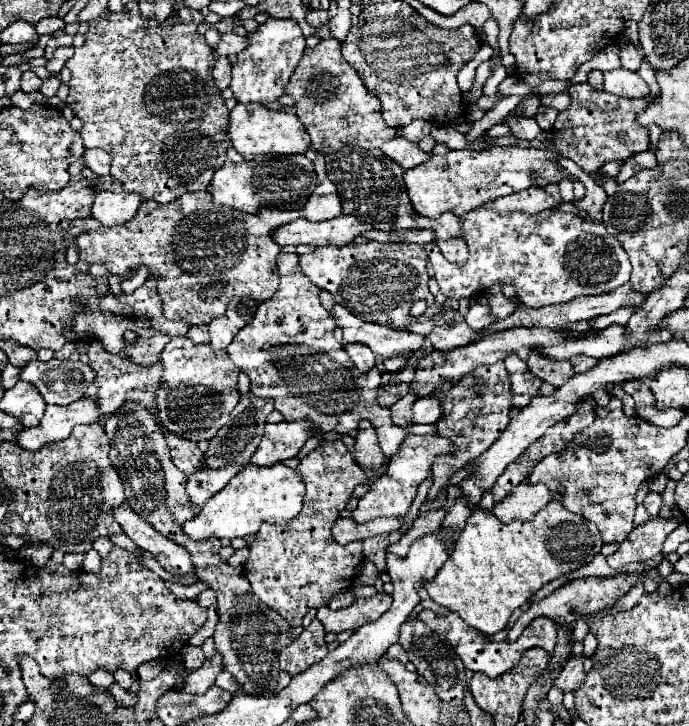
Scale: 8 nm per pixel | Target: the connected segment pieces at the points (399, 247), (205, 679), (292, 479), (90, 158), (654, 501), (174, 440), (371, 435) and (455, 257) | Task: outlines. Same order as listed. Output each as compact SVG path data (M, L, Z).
M364 242L364 244L350 244L344 248L336 248L336 246L322 246L316 248L312 254L304 254L300 256L300 268L304 270L304 274L320 288L326 290L334 296L336 304L346 306L354 316L360 316L364 320L372 320L378 324L386 324L390 328L404 328L406 324L410 324L414 318L410 316L410 306L418 300L424 300L428 304L426 314L422 318L432 318L436 314L440 314L444 310L444 306L440 306L434 296L428 290L428 272L426 272L426 264L428 264L428 254L422 250L422 246L418 244L382 244L382 242Z
M216 652L212 658L204 660L204 664L186 678L182 690L190 694L204 694L216 682L216 676L220 672L222 672L222 654Z
M248 464L238 476L234 476L226 488L222 488L218 494L214 494L202 508L202 512L188 520L184 524L184 532L190 538L206 540L210 536L216 538L244 538L248 534L256 534L260 530L262 522L270 524L286 524L302 510L302 498L304 498L304 482L302 476L284 466L254 466Z
M86 150L84 160L88 162L88 168L96 176L108 176L110 174L110 158L104 150Z
M650 492L646 496L646 500L644 500L644 508L646 508L646 512L650 516L656 516L660 512L660 508L662 508L662 496L656 494L656 492Z
M166 432L166 440L168 440L168 446L170 446L170 456L172 456L172 462L186 474L194 474L202 468L202 460L204 460L204 452L198 448L196 442L190 442L182 436L174 436L174 434L168 434Z
M368 420L360 422L356 444L354 444L354 458L366 470L380 470L380 466L386 462L386 456L378 444L376 430Z
M462 236L458 238L450 238L446 242L436 242L440 252L444 254L446 260L454 262L454 264L464 264L466 258L468 258L468 248L466 248L466 242Z

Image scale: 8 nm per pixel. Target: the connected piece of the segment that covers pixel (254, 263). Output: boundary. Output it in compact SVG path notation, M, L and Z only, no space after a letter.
M186 192L168 204L144 200L138 214L130 222L120 226L102 226L80 234L76 242L80 260L86 260L88 264L104 262L110 266L110 274L118 274L122 278L130 278L130 270L138 270L140 262L146 264L150 274L160 274L158 294L164 302L164 316L168 320L184 320L192 326L202 326L222 316L232 296L252 296L258 302L272 298L278 288L276 256L280 254L280 246L274 242L272 234L278 226L290 224L296 218L300 218L298 210L262 208L258 214L246 214L230 206L214 204L210 192Z

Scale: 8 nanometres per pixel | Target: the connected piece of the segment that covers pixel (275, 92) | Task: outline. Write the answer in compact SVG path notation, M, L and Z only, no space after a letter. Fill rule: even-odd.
M268 18L256 32L248 34L248 48L238 54L238 62L232 68L232 92L238 102L276 102L284 94L284 86L296 70L302 52L306 48L304 36L296 20Z

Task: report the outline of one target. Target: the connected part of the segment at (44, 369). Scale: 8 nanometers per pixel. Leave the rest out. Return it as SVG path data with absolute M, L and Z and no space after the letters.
M50 360L50 362L30 362L28 366L22 368L22 374L20 374L20 380L26 380L26 382L32 382L38 392L44 396L44 400L48 404L60 404L60 406L66 406L70 404L72 400L76 401L86 392L86 388L92 384L94 380L94 370L84 364L84 362L72 362L72 360Z

